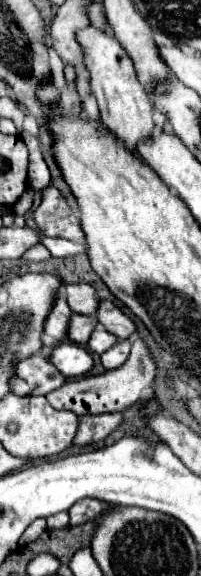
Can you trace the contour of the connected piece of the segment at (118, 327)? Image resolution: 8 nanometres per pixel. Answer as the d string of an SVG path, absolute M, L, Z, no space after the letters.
M100 299L96 317L98 317L98 323L104 325L106 331L112 331L112 335L116 335L118 339L128 339L136 331L136 325L132 323L132 319L126 317L112 301Z

